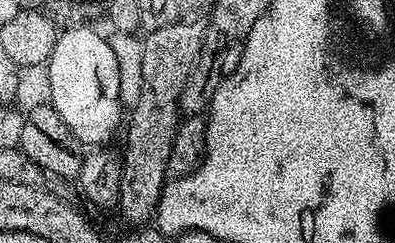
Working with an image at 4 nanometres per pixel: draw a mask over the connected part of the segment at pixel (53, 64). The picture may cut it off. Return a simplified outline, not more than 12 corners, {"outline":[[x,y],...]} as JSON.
{"outline":[[90,25],[46,64],[49,105],[84,147],[120,129],[117,56]]}

